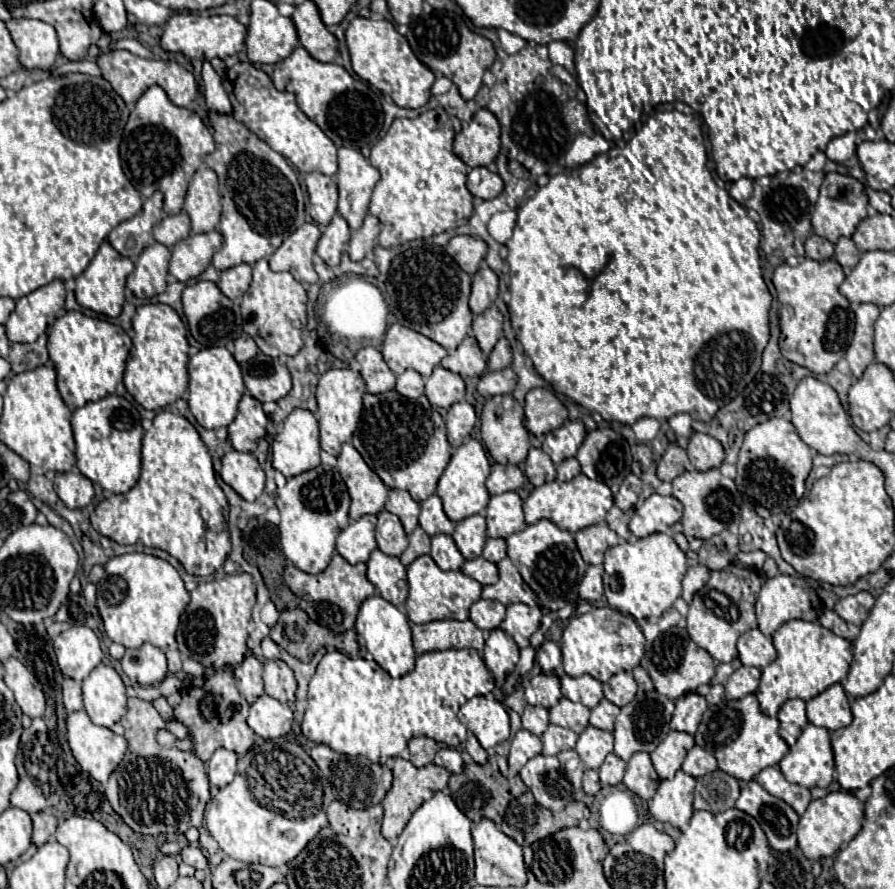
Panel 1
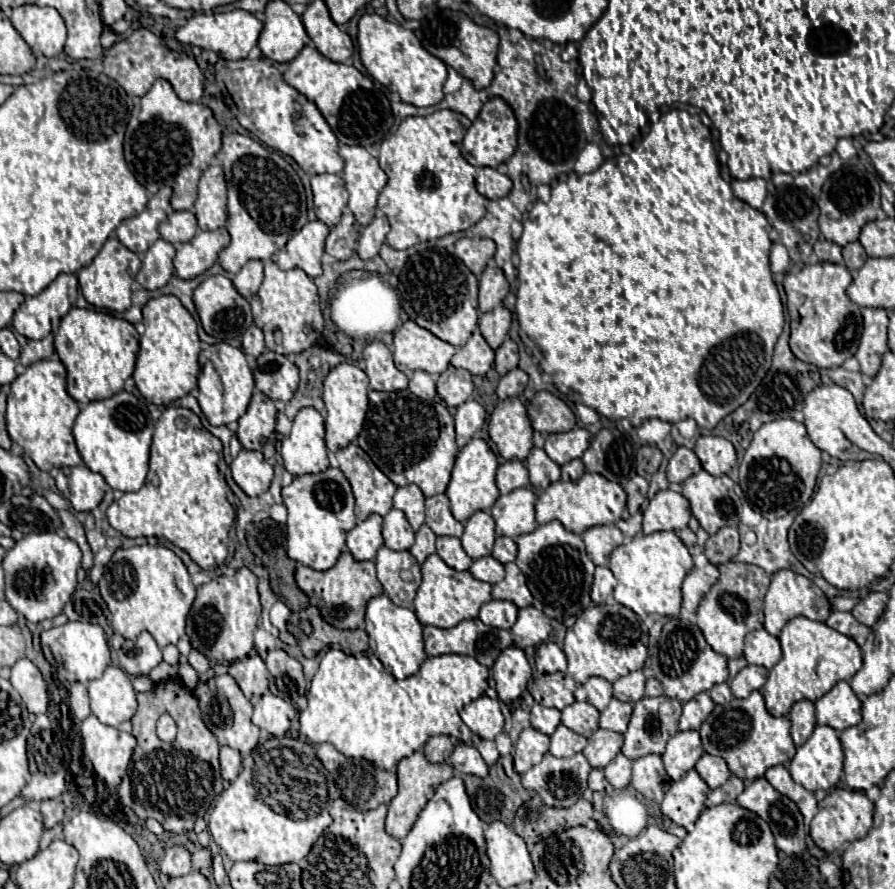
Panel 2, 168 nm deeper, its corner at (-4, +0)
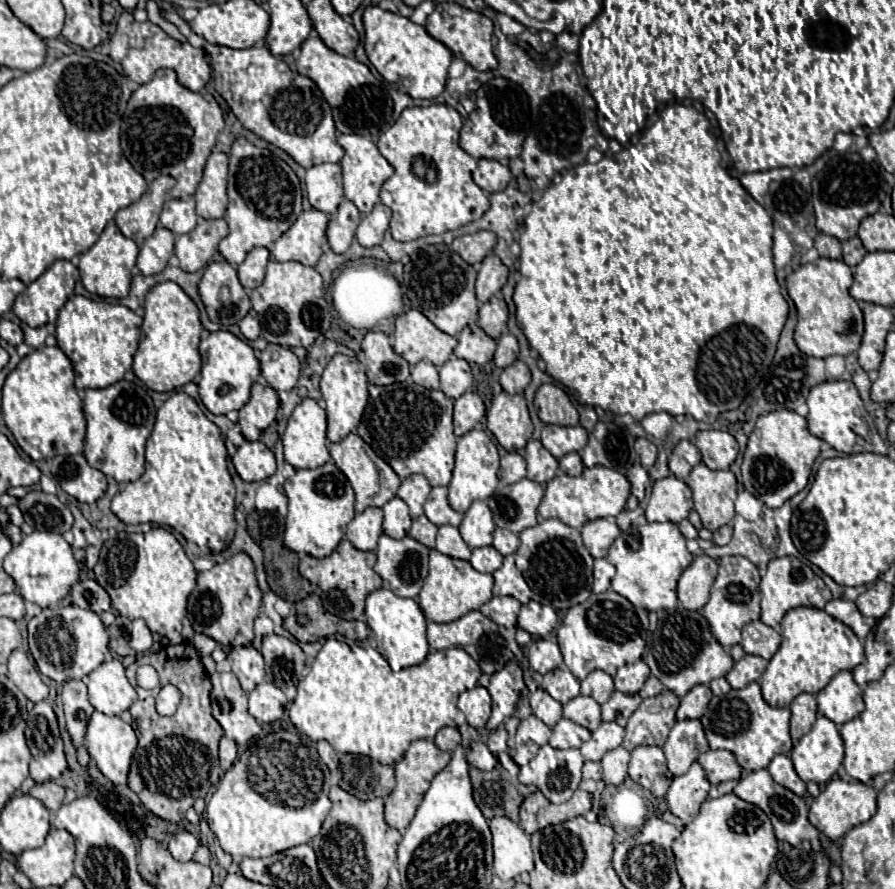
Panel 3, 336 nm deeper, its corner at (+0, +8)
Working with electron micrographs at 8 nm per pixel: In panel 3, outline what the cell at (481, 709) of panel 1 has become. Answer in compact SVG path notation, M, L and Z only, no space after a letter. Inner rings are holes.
M476 685L472 691L464 691L460 695L458 709L466 715L466 721L474 729L484 729L492 711L490 693L482 685Z

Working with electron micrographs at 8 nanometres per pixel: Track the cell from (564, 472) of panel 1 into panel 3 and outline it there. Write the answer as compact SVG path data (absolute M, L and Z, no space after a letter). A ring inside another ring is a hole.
M578 453L564 455L558 463L560 463L560 471L564 471L566 475L582 475L584 463L582 463L582 459L580 459Z

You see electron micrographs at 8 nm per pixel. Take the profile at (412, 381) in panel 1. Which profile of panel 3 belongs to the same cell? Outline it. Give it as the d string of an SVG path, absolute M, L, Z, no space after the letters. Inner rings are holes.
M420 361L410 367L410 375L416 385L426 389L438 389L438 371L430 361Z

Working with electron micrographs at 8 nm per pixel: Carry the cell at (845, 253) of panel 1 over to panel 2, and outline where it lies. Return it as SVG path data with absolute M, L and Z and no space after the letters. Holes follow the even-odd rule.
M858 241L854 243L848 243L846 247L842 247L842 255L844 255L844 263L846 267L852 271L852 269L860 269L866 261L866 253L862 249L862 245Z

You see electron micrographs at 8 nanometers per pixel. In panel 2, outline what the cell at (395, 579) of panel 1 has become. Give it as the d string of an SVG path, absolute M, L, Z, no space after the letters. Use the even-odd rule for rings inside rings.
M382 545L378 549L376 569L378 581L382 583L384 593L392 599L392 603L412 609L414 595L422 581L422 571L410 551L392 551Z

